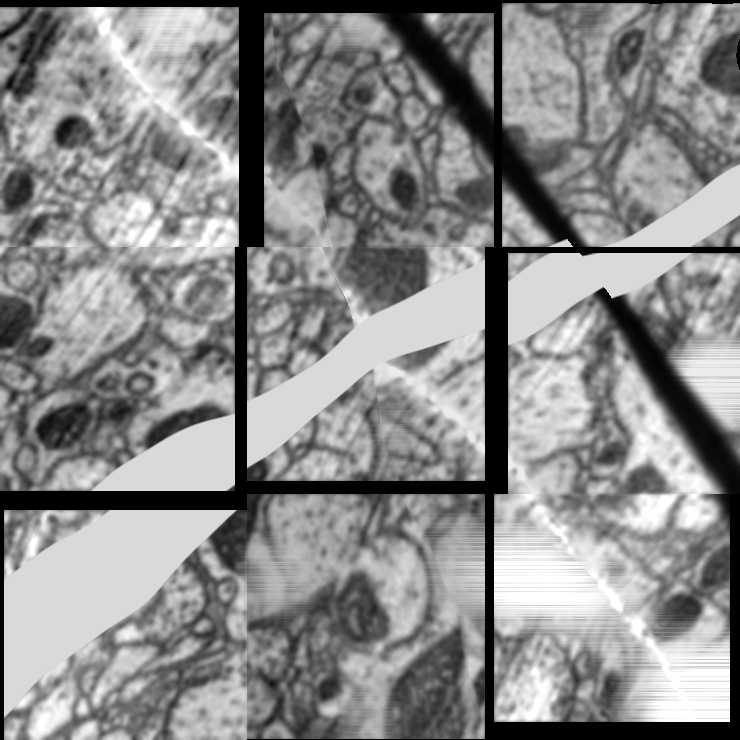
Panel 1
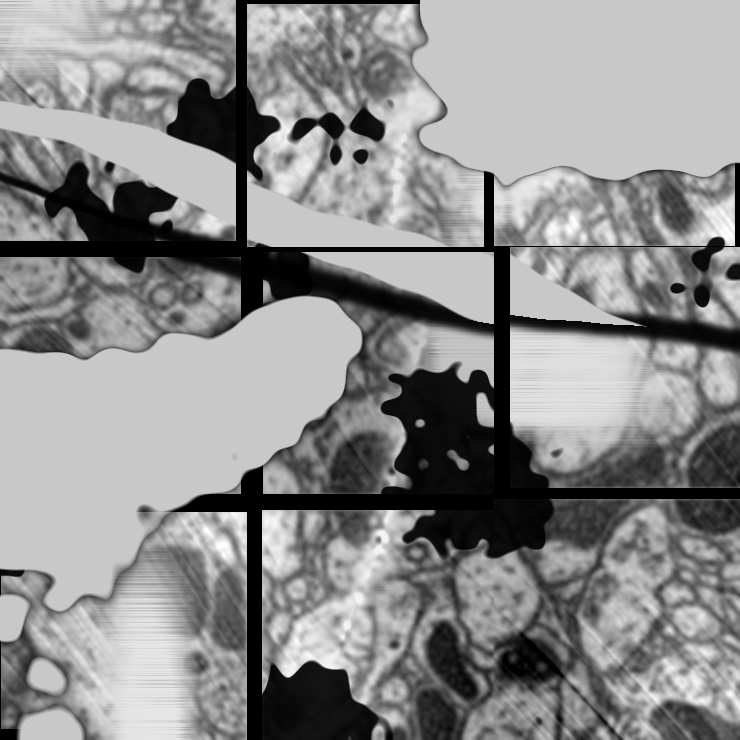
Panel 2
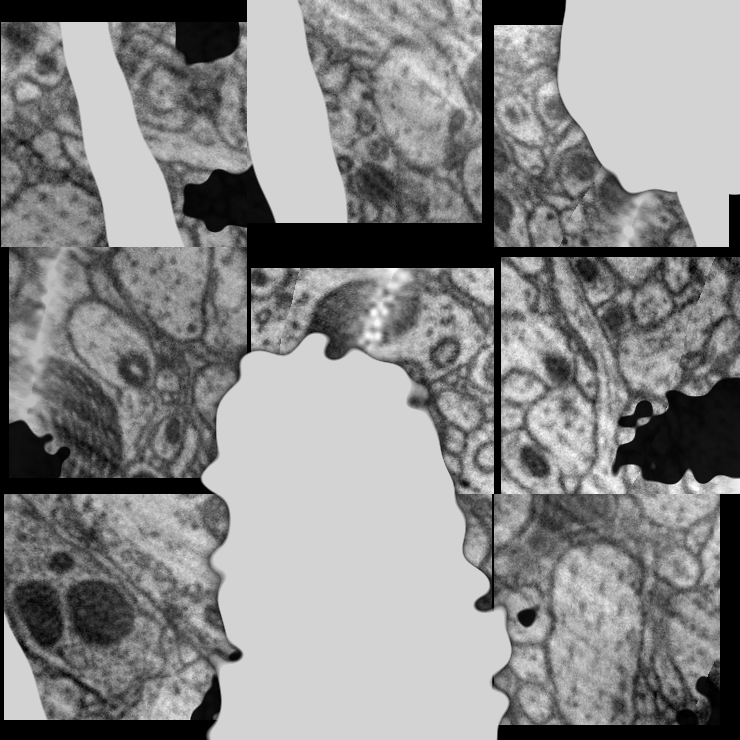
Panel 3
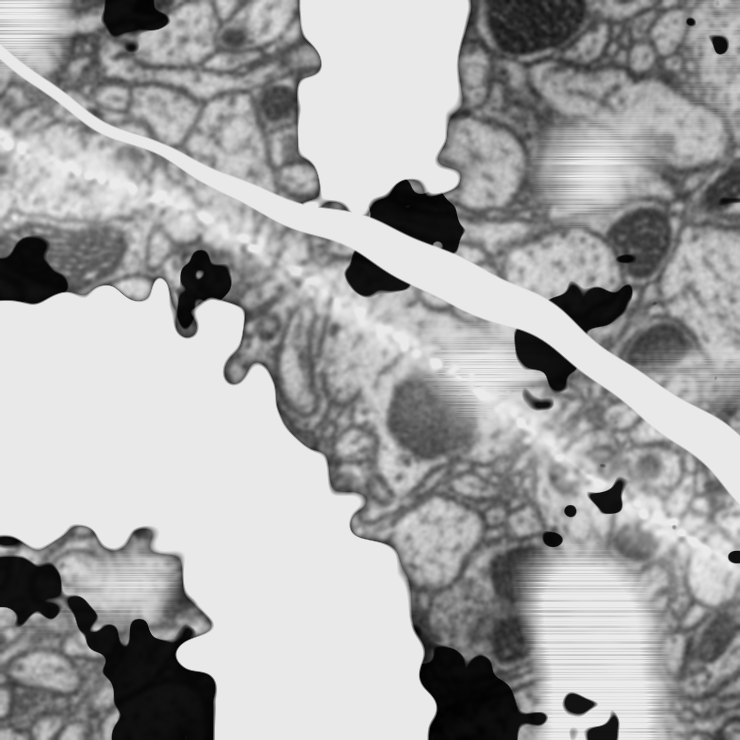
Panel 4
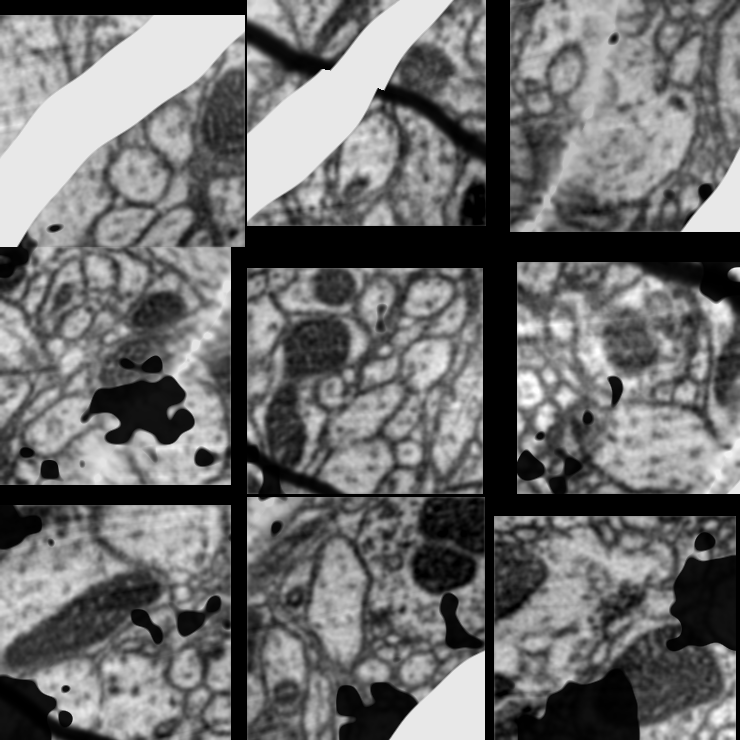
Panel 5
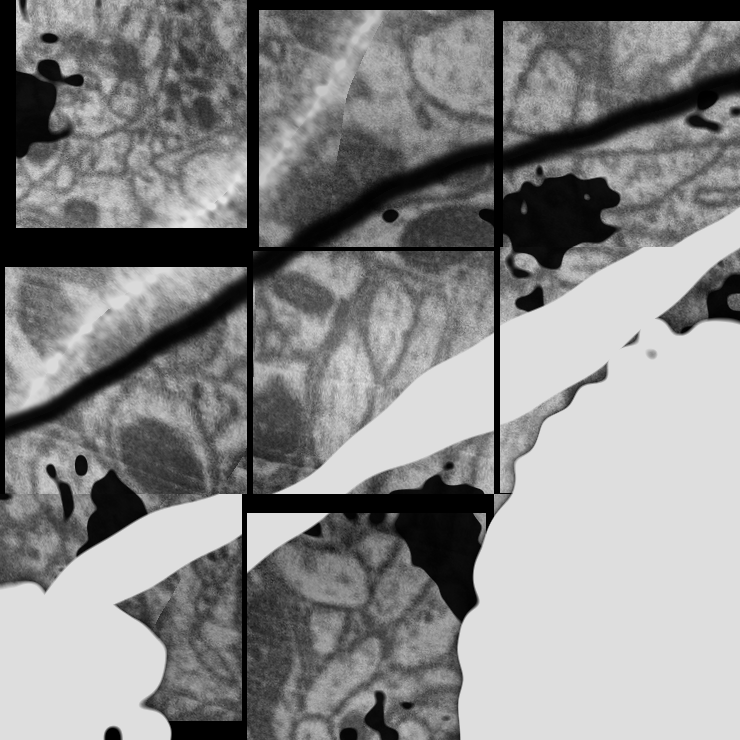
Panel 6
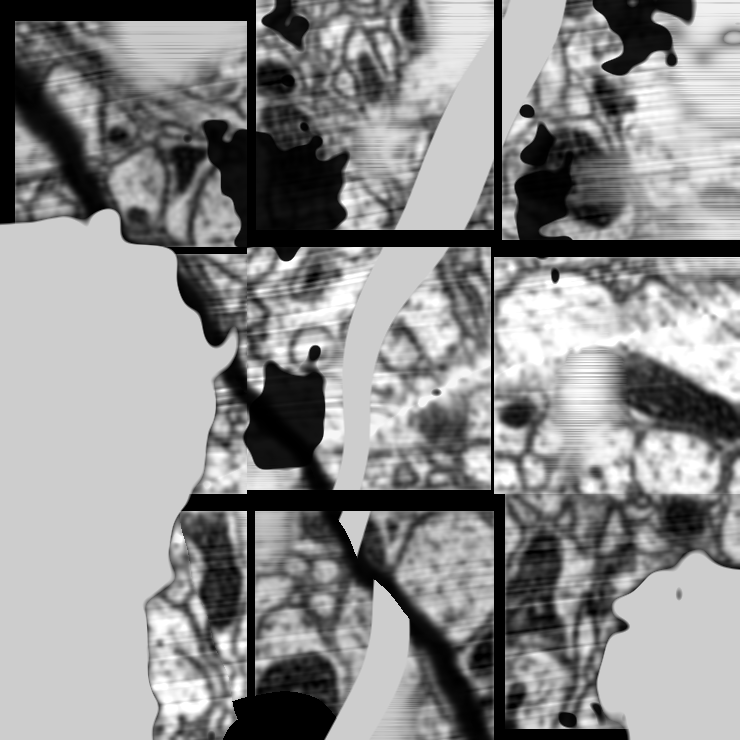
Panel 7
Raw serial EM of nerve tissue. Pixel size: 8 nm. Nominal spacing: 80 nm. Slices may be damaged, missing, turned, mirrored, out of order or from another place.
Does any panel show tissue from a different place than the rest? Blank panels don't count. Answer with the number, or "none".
6

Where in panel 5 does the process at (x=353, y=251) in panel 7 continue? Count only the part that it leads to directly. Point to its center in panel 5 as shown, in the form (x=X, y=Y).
(x=71, y=415)

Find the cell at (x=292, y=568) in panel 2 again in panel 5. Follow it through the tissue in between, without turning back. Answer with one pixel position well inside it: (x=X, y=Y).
(x=174, y=524)

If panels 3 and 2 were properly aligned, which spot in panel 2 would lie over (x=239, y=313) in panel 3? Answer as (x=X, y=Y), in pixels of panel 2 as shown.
(x=278, y=151)

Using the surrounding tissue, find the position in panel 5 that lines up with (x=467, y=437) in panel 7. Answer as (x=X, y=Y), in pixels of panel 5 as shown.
(x=515, y=168)

